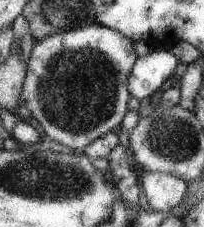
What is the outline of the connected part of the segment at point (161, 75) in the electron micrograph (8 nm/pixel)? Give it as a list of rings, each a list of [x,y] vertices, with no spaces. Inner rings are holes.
[[[152,46],[149,53],[137,58],[136,64],[130,70],[128,76],[130,96],[142,102],[162,86],[178,63],[179,60],[170,50],[164,51],[158,46]]]

